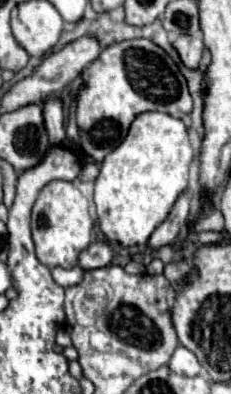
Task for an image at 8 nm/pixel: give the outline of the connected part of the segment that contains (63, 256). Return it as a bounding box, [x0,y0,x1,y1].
[32,181,92,269]

